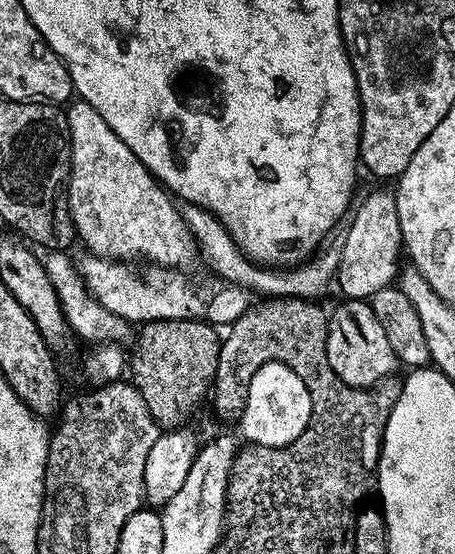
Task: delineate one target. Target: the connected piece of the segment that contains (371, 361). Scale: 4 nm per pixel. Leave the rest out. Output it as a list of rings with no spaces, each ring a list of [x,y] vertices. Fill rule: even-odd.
[[[360,298],[341,300],[341,303],[334,308],[333,314],[328,315],[329,327],[327,328],[327,340],[325,351],[327,360],[348,386],[376,386],[383,379],[398,369],[399,363],[391,344],[387,340],[387,332],[383,332],[383,324],[375,320],[375,312],[368,301]]]

